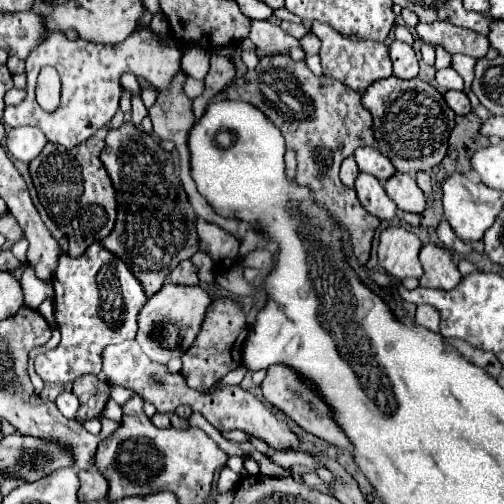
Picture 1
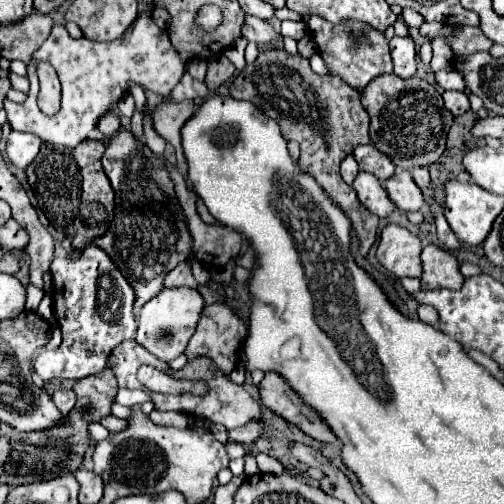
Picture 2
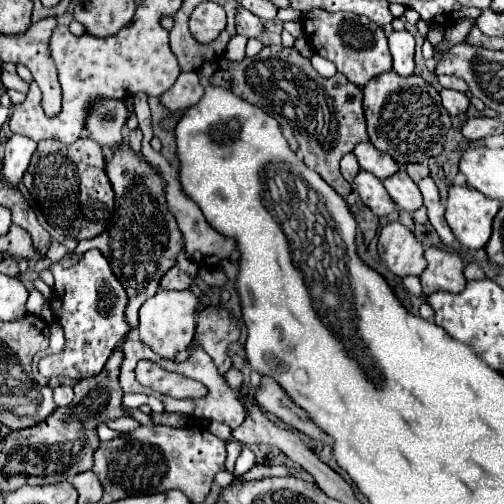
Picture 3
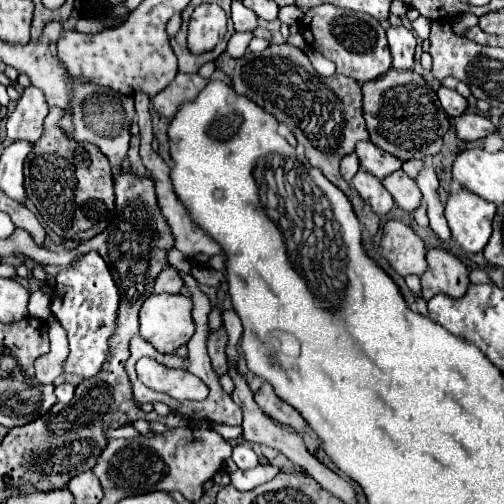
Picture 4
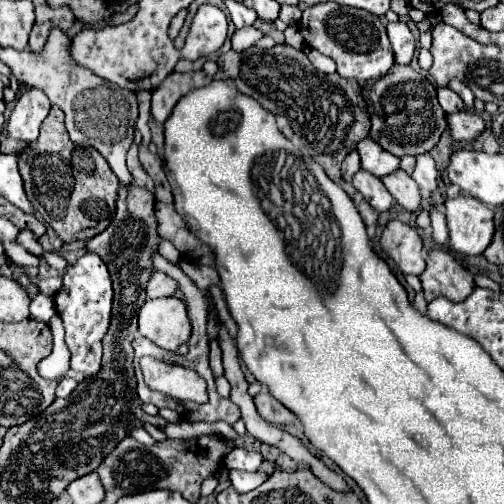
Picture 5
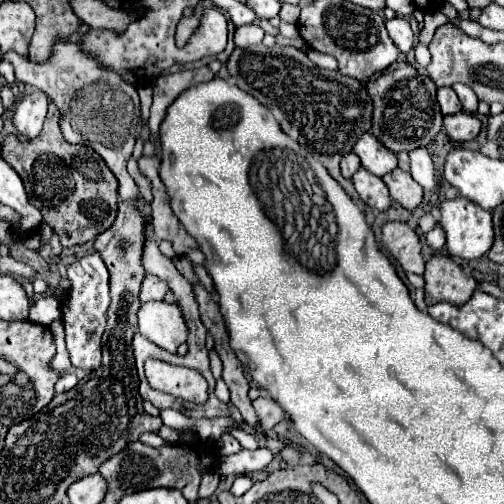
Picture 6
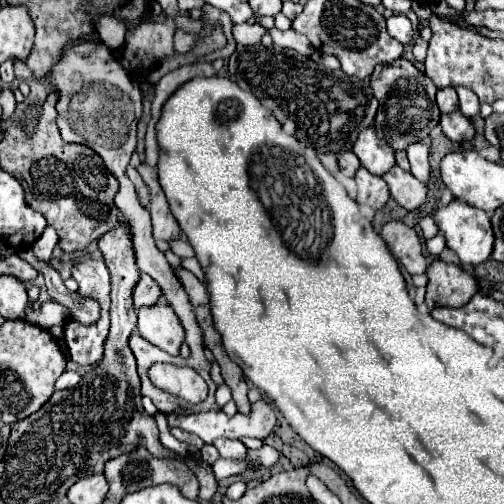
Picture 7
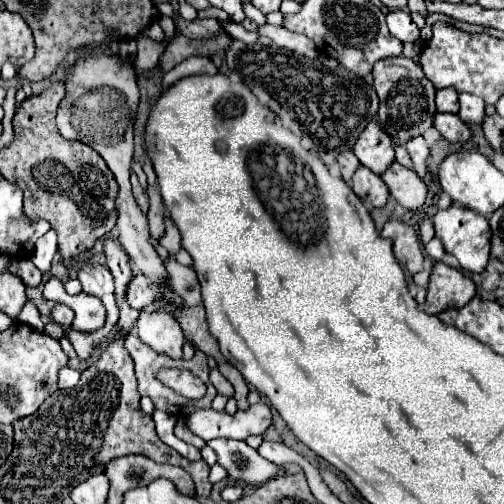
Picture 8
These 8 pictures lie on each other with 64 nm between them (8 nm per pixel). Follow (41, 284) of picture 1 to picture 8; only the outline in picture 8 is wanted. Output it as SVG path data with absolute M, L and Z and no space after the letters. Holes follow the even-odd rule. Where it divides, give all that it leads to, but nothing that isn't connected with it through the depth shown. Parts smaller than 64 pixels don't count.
M56 304L56 306L52 308L52 312L50 312L50 318L52 318L56 324L60 324L60 326L70 328L70 326L72 326L72 320L74 320L74 312L72 312L68 306L64 306L64 304Z

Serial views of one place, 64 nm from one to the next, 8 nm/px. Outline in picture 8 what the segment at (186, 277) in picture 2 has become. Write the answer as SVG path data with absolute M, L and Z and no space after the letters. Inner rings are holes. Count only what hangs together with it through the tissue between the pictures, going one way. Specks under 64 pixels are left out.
M130 259L130 264L134 278L132 278L132 284L128 286L128 304L130 304L134 310L142 310L142 308L146 308L148 304L152 304L152 302L156 300L156 290L154 290L154 286L150 284L150 280L136 268L132 259Z

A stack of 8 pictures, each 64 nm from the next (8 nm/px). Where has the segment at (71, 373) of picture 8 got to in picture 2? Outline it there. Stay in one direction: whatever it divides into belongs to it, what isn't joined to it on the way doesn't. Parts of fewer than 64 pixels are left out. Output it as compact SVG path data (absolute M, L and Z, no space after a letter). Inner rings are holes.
M58 390L54 396L52 396L52 400L54 400L54 404L58 406L58 410L64 414L64 416L68 416L68 412L74 408L74 404L76 404L76 394L72 392L72 390Z

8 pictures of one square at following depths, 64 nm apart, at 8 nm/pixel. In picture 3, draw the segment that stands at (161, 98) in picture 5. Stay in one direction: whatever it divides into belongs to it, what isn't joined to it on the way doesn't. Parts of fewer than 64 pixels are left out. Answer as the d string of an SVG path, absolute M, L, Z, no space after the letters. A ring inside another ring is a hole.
M182 72L176 80L176 84L162 96L162 104L174 112L180 108L190 108L196 102L200 102L200 98L204 96L204 88L198 80L196 72Z

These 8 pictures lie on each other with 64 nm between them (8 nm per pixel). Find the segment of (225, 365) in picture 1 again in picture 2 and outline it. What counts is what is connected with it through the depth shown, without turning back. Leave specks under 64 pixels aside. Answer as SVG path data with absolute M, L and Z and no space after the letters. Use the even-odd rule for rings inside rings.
M216 302L212 306L206 306L202 312L202 318L200 318L200 324L196 328L196 334L192 336L192 340L186 348L186 358L188 360L196 360L200 356L210 358L216 364L216 368L228 376L238 366L238 352L246 338L246 332L248 332L246 324L238 318L238 314L228 304Z

